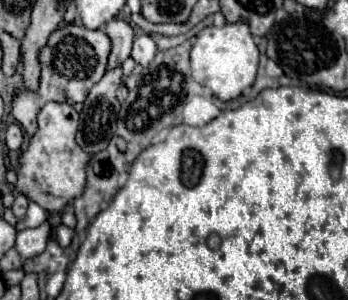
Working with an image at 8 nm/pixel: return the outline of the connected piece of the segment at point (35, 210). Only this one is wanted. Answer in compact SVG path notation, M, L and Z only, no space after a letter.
M31 202L29 204L29 210L27 210L27 216L23 218L23 220L19 220L17 222L17 232L21 232L21 230L25 230L25 228L37 228L39 224L43 224L47 220L47 212L41 208L41 206L37 206L35 202Z

